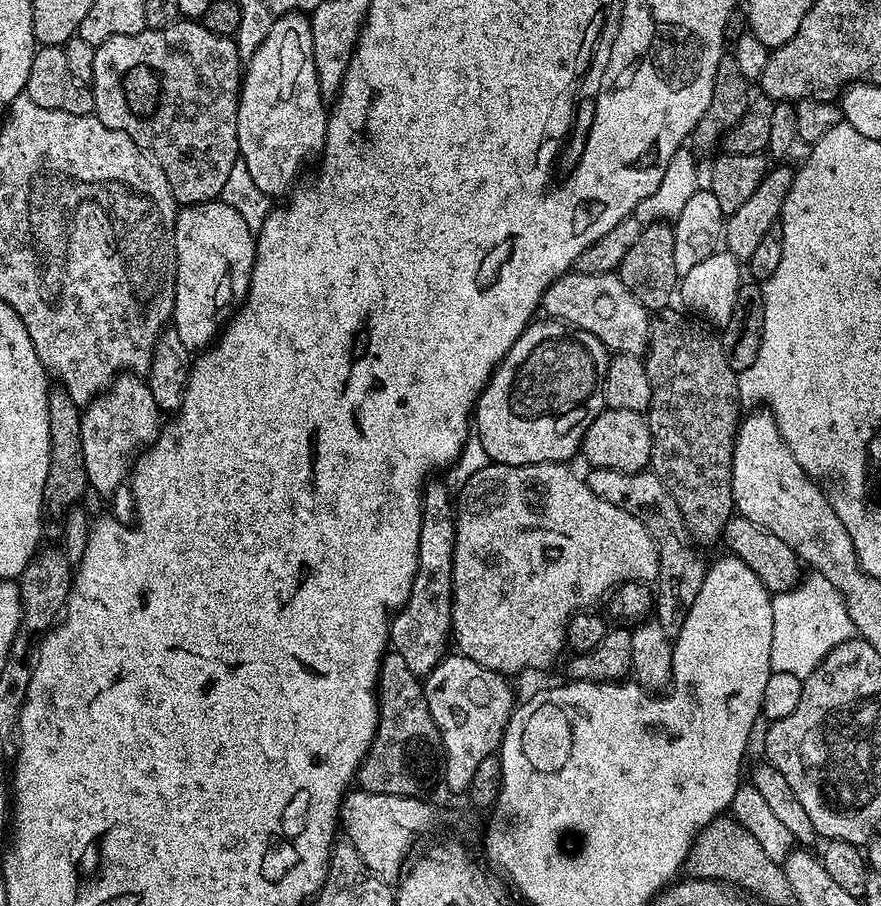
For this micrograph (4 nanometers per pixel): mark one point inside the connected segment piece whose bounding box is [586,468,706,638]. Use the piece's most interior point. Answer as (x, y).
(681, 570)

